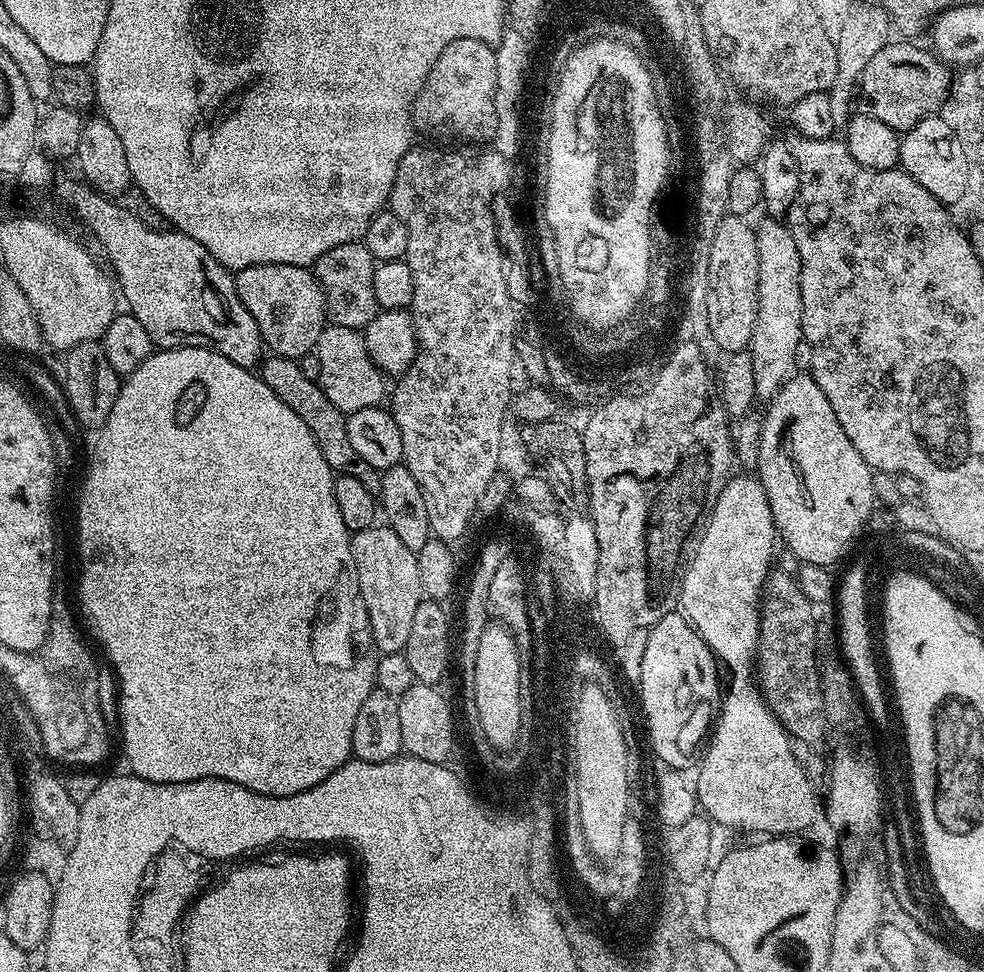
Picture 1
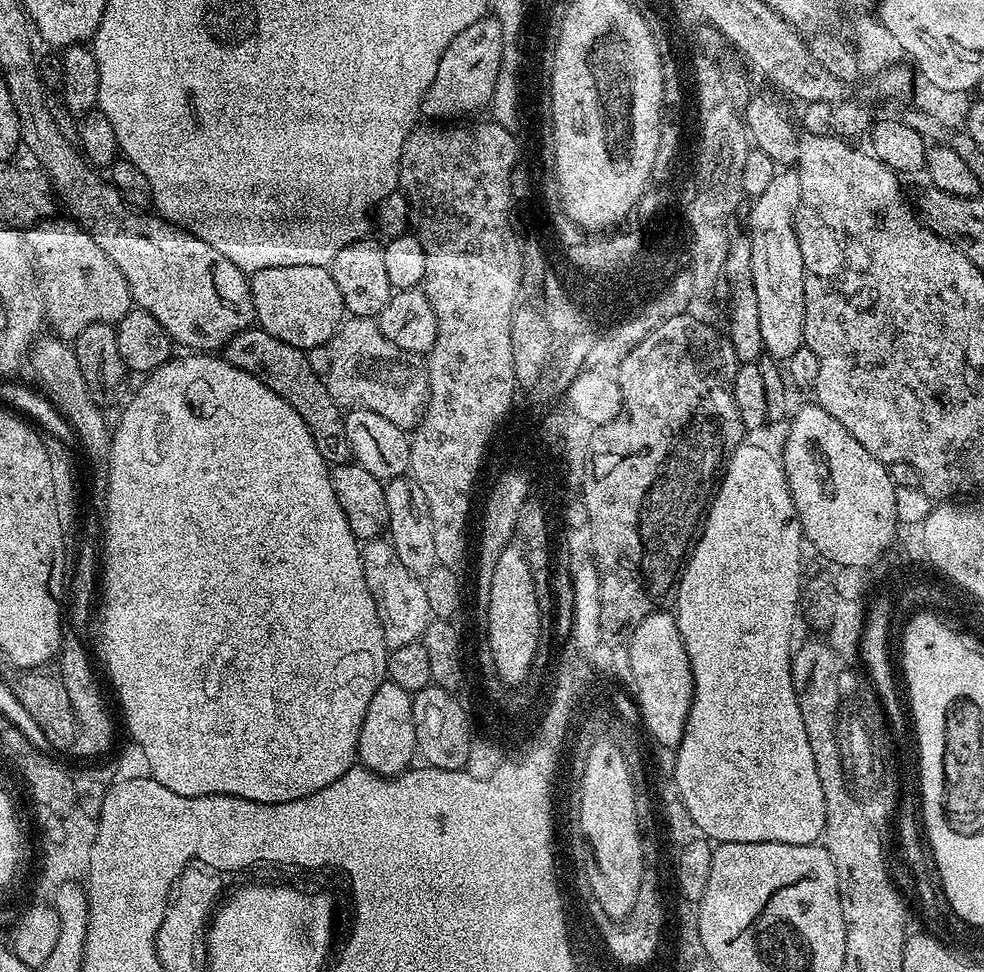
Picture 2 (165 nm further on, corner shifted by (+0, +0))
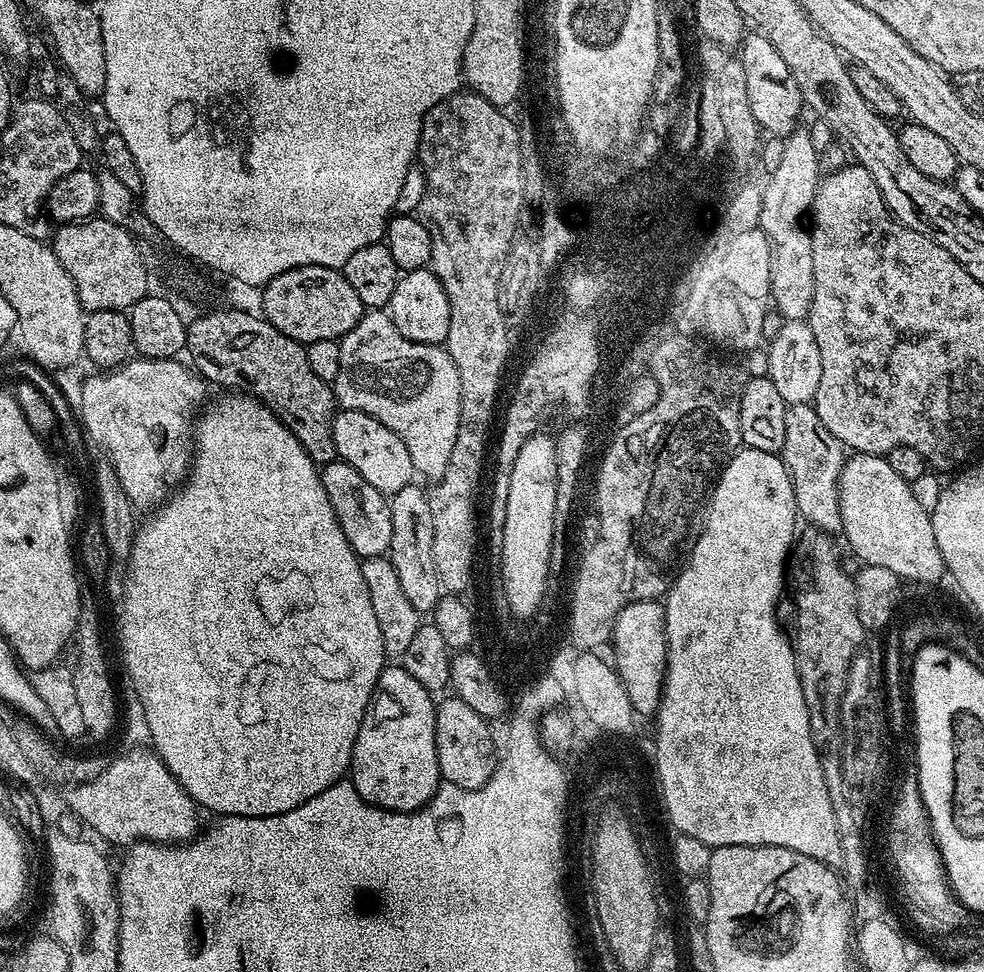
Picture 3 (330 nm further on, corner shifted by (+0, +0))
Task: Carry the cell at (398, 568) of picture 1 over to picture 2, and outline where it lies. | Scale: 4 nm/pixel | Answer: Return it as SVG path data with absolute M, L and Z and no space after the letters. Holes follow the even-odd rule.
M381 538L367 541L363 545L362 555L366 586L370 586L370 594L374 598L374 606L378 610L386 646L391 650L420 640L434 619L430 610L430 602L426 602L423 579L410 574L410 570L406 570L406 566L402 566L391 539Z

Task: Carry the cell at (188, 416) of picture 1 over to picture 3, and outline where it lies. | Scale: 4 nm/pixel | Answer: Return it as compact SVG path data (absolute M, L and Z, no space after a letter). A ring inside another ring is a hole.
M224 394L217 404L209 403L206 411L199 417L198 431L194 440L198 447L194 452L194 459L190 465L190 471L182 485L175 494L168 497L153 516L149 516L145 524L138 530L136 540L136 552L131 555L128 585L124 588L124 609L118 618L118 635L120 634L120 648L122 659L128 663L132 689L135 699L140 699L139 711L145 714L145 724L149 724L154 734L156 749L162 754L162 762L174 774L174 778L190 794L190 798L205 813L216 812L221 816L277 816L286 814L286 810L294 810L302 806L302 802L310 802L318 794L322 794L330 786L341 783L346 773L352 767L352 751L354 742L358 738L358 726L362 726L362 718L368 709L368 703L372 697L372 691L376 688L378 678L385 670L386 657L382 646L382 630L378 630L378 617L374 614L374 605L370 602L370 590L366 590L366 582L362 578L361 557L346 542L346 534L342 534L342 526L338 526L338 518L334 514L334 506L330 506L330 498L326 498L326 486L322 486L320 468L306 454L302 442L290 434L290 430L271 410L257 400L256 397L247 394Z

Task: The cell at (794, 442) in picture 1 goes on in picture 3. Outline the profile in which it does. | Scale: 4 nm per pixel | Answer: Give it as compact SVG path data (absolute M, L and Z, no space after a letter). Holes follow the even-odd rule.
M858 452L849 455L847 459L845 459L844 469L840 475L840 527L842 529L842 536L848 539L848 544L852 547L853 554L860 559L859 563L861 565L868 565L870 567L884 566L900 577L901 581L915 582L920 586L932 586L937 582L943 581L945 578L946 569L944 567L944 559L938 550L938 542L934 538L934 526L932 525L931 515L926 510L922 510L918 498L914 498L914 490L912 489L911 483L902 478L898 478L898 473L891 468L890 462L884 456L871 456L865 452Z

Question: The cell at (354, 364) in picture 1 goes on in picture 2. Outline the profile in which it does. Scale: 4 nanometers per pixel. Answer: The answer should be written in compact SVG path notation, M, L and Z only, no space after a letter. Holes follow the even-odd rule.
M348 318L340 325L340 329L332 336L327 343L330 350L330 374L326 378L328 385L328 393L334 398L334 402L339 404L341 409L351 410L353 408L365 408L366 410L374 410L374 414L382 414L382 418L390 418L390 422L394 422L394 426L405 430L415 429L420 423L420 417L424 414L424 407L428 405L428 370L423 363L417 362L408 352L398 350L398 346L394 346L394 342L390 342L382 334L379 323L372 318Z

